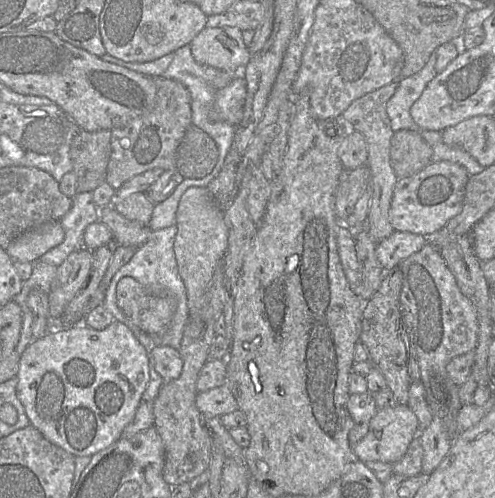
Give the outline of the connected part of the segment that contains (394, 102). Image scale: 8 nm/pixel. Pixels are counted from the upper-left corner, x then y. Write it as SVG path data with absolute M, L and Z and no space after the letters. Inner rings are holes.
M434 51L426 65L416 74L400 78L393 96L387 102L387 114L394 132L422 130L413 120L410 109L423 93L428 83L435 77L437 54Z

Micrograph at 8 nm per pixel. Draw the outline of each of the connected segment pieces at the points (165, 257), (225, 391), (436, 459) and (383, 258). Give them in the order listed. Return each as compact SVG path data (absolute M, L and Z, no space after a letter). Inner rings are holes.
M177 225L167 228L154 230L151 232L148 240L136 249L136 252L128 263L123 265L112 277L111 282L105 292L105 298L102 305L118 320L126 324L134 333L141 345L144 346L149 357L150 379L142 395L142 401L153 403L156 399L164 381L160 374L155 370L152 350L159 345L170 346L178 349L180 347L185 325L189 319L188 296L184 282L180 276L175 252L174 242L177 233ZM123 277L132 277L136 279L146 290L148 294L158 297L174 297L177 301L177 308L168 329L160 335L151 335L138 328L118 307L116 302L117 284Z
M226 383L217 388L198 392L195 403L205 417L221 417L239 409L237 401Z
M433 417L430 425L419 432L419 438L424 451L421 474L429 477L448 454L453 440L437 417Z
M394 231L376 245L375 256L386 272L396 269L410 255L420 251L429 241L425 236Z

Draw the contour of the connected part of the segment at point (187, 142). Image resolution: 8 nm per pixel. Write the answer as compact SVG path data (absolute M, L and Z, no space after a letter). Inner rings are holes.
M191 124L177 148L176 169L184 178L207 176L218 161L215 142L198 126Z

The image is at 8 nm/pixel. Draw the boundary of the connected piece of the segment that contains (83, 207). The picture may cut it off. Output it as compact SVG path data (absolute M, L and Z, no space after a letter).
M92 192L77 193L72 207L59 220L65 232L63 242L50 249L39 260L59 267L71 253L84 248L84 231L91 223L100 221L99 210Z

